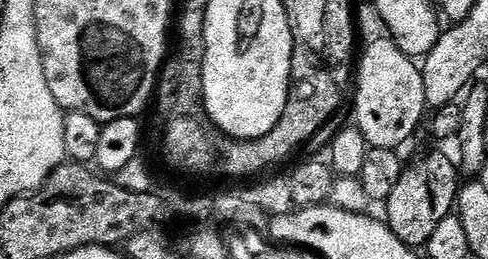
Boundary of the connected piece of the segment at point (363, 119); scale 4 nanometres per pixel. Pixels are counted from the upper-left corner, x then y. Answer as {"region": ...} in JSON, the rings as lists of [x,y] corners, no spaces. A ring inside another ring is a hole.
{"region":[[[391,39],[372,41],[364,49],[364,58],[360,61],[360,78],[356,81],[356,117],[359,128],[367,131],[372,121],[388,121],[388,125],[396,125],[396,133],[400,133],[400,125],[404,129],[417,132],[421,128],[420,120],[426,117],[426,91],[424,90],[424,74],[421,66],[411,57],[407,57]]]}

